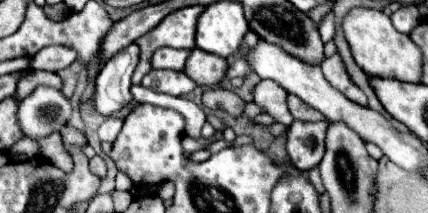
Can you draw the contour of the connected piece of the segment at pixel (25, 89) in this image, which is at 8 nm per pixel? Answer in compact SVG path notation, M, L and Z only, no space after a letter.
M34 70L26 76L20 78L20 84L18 84L18 92L16 92L16 98L22 100L24 96L30 96L34 92L34 88L38 86L50 86L50 88L56 88L56 90L62 90L62 80L58 74L54 72L42 72L42 70Z

